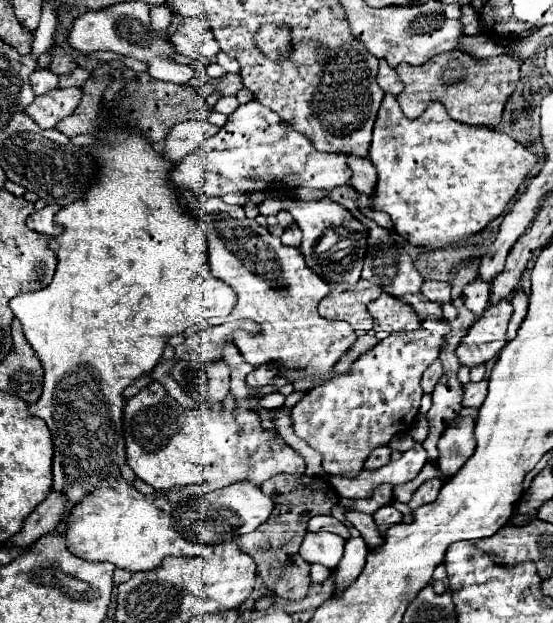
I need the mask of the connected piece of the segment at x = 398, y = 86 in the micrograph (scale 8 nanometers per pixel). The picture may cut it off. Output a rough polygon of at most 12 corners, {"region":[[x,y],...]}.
{"region":[[383,59],[377,83],[385,93],[399,95],[403,83]]}

